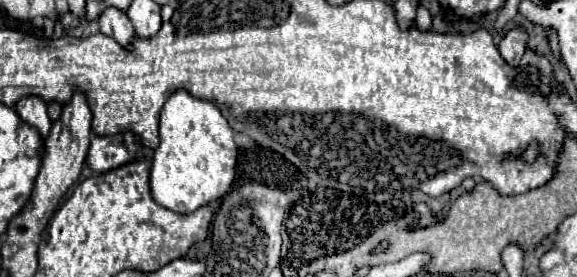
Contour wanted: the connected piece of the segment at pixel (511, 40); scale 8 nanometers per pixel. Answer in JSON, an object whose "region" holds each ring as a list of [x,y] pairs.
{"region":[[[515,28],[515,30],[509,30],[501,38],[501,42],[499,42],[499,54],[503,56],[503,60],[509,66],[515,68],[515,66],[519,66],[519,62],[523,58],[525,46],[527,46],[527,34],[521,28]]]}

